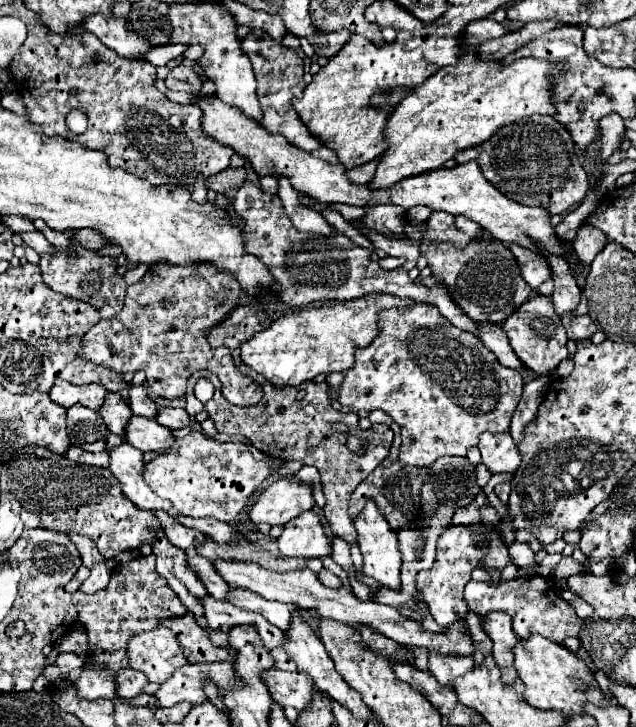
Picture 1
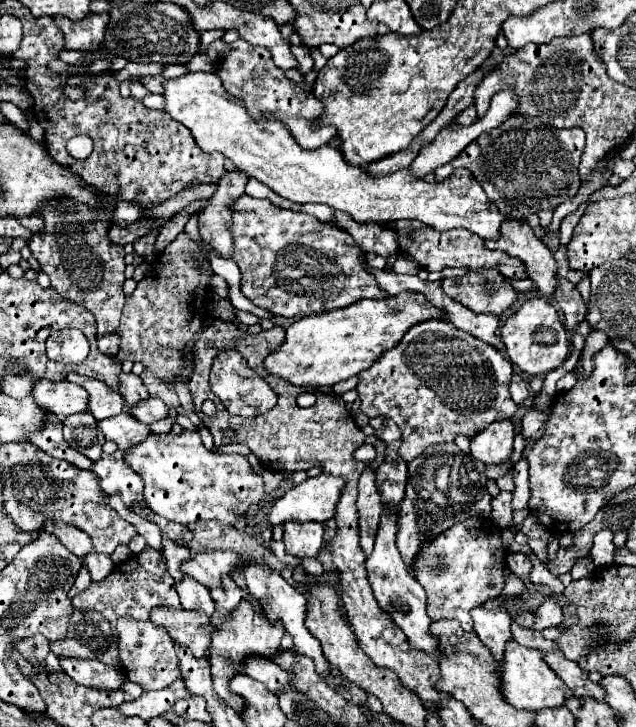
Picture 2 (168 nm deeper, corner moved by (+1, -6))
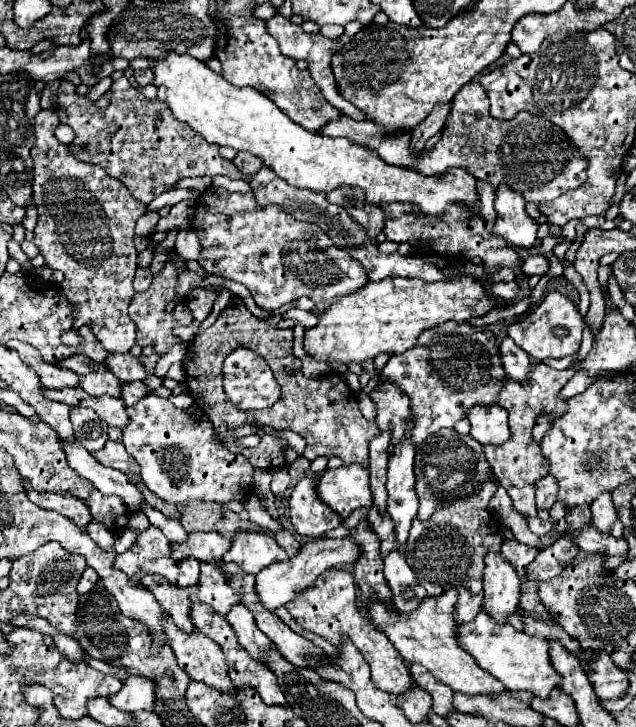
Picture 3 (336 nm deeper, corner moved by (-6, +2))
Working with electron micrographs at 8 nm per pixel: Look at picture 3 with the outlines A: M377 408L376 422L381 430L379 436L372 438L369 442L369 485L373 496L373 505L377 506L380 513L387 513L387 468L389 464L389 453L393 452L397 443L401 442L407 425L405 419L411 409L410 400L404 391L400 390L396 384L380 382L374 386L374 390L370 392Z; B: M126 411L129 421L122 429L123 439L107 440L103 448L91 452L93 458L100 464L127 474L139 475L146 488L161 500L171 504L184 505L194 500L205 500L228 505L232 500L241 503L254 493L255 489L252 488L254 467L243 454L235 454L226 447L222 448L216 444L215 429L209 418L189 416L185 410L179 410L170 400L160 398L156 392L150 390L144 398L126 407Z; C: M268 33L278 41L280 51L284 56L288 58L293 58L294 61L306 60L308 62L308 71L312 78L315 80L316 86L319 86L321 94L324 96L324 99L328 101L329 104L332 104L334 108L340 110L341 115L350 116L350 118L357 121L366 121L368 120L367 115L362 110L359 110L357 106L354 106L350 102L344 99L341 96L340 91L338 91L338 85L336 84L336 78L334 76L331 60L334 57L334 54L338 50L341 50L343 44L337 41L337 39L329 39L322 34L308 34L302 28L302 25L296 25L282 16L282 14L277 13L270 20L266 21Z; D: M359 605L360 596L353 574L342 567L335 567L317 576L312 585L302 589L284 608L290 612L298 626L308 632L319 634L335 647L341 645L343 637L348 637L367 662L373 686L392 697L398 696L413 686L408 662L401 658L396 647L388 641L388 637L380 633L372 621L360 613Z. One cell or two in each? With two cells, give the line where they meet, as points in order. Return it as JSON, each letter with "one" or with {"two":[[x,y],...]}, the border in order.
{"A":{"two":[[381,431],[387,430],[390,433],[389,452]]},"B":{"two":[[121,440],[125,449],[135,461],[139,474]]},"C":"one","D":"one"}

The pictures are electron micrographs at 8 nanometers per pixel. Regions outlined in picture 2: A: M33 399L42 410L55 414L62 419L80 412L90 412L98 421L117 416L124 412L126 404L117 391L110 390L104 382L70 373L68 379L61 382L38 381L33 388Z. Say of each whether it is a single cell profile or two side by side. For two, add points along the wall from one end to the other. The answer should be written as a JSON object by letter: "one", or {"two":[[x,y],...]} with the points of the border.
{"A":{"two":[[67,380],[76,382],[87,392],[88,410]]}}

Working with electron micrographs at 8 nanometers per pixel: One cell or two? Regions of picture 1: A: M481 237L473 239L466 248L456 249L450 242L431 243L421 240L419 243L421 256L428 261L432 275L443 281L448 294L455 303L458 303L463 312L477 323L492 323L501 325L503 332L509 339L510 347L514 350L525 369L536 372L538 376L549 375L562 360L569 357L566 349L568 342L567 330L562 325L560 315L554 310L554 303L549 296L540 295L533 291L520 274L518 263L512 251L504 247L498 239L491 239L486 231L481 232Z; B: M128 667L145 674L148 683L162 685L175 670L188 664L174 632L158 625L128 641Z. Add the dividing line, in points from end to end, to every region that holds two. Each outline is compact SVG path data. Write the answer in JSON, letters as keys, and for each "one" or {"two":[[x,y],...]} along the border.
{"A":{"two":[[534,293],[517,308],[500,324]]},"B":"one"}

